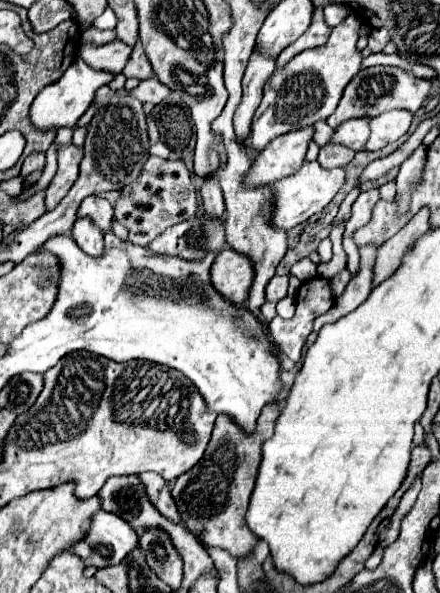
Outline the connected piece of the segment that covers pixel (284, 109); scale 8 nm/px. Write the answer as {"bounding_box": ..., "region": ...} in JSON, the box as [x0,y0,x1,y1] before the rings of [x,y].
{"bounding_box":[250,18,362,152],"region":[[[358,18],[342,20],[336,28],[332,28],[330,38],[324,46],[304,50],[296,54],[288,62],[288,66],[274,70],[264,86],[262,102],[252,120],[250,144],[254,150],[260,152],[276,136],[312,126],[318,120],[326,120],[336,110],[342,90],[360,72],[362,54],[356,48],[360,26],[362,22]]]}

